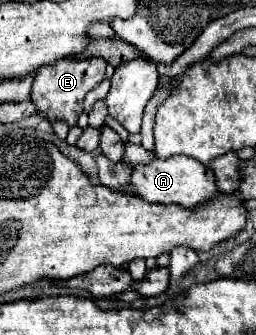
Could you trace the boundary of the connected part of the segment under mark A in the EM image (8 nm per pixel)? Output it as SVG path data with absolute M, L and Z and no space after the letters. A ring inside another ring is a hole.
M154 156L148 164L138 164L132 168L132 178L134 194L148 200L148 202L158 202L158 204L180 204L186 208L192 208L200 202L206 202L214 198L216 184L212 180L212 172L198 160L192 160L188 156L174 156L174 158L158 158Z

